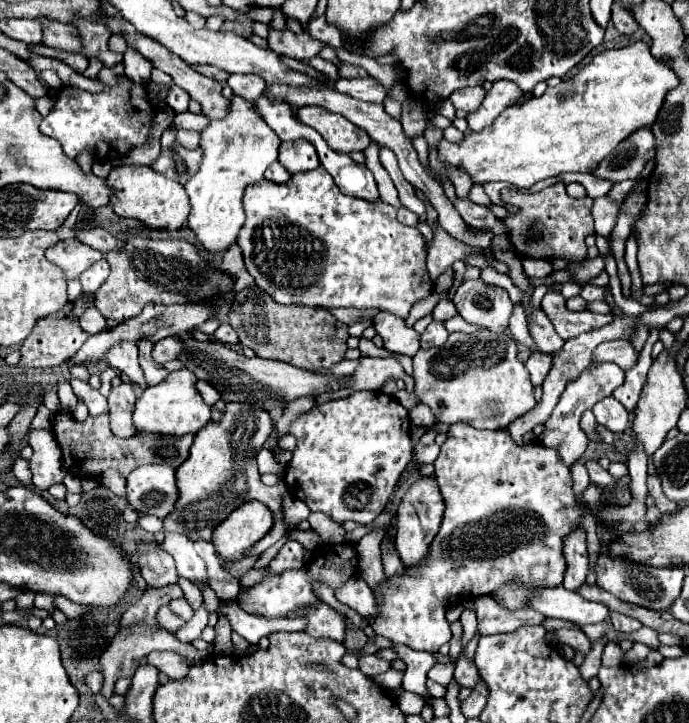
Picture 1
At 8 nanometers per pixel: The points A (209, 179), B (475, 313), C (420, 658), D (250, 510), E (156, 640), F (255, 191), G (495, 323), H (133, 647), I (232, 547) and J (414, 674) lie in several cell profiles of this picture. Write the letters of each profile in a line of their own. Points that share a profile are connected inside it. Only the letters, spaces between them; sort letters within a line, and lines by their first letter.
A
B G
C J
D I
E H
F

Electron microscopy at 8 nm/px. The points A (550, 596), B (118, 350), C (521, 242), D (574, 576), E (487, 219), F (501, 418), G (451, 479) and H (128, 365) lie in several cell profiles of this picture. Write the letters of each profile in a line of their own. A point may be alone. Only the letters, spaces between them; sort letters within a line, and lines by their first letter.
A
B H
C
D
E
F
G

